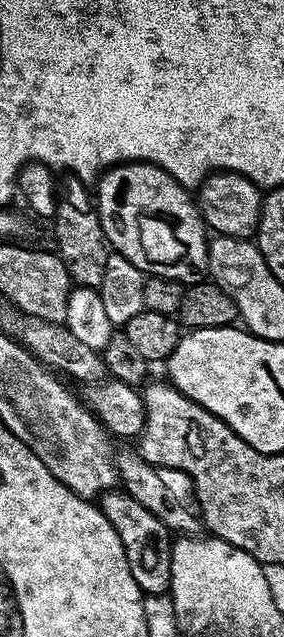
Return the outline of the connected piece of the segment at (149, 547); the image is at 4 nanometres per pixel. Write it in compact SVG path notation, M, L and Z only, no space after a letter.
M113 489L99 496L100 512L114 525L114 533L122 541L122 549L126 553L126 565L130 565L130 573L134 573L134 581L138 581L145 596L168 595L172 586L170 565L172 564L173 532L168 530L150 509L138 505L134 497L127 495L123 489Z

